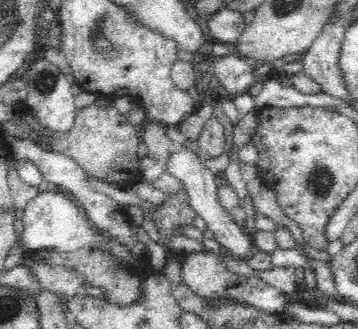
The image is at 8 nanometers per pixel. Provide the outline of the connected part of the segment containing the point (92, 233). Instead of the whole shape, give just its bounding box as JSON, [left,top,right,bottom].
[22,187,140,271]

